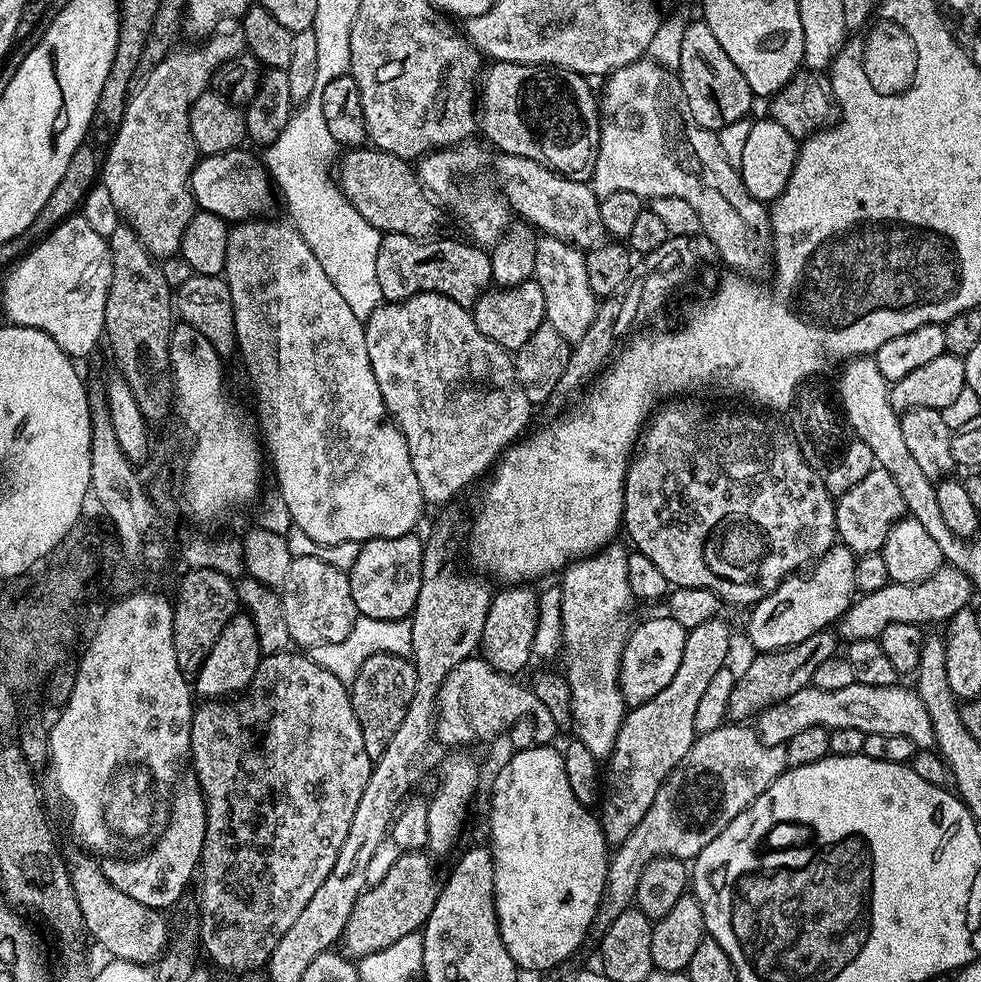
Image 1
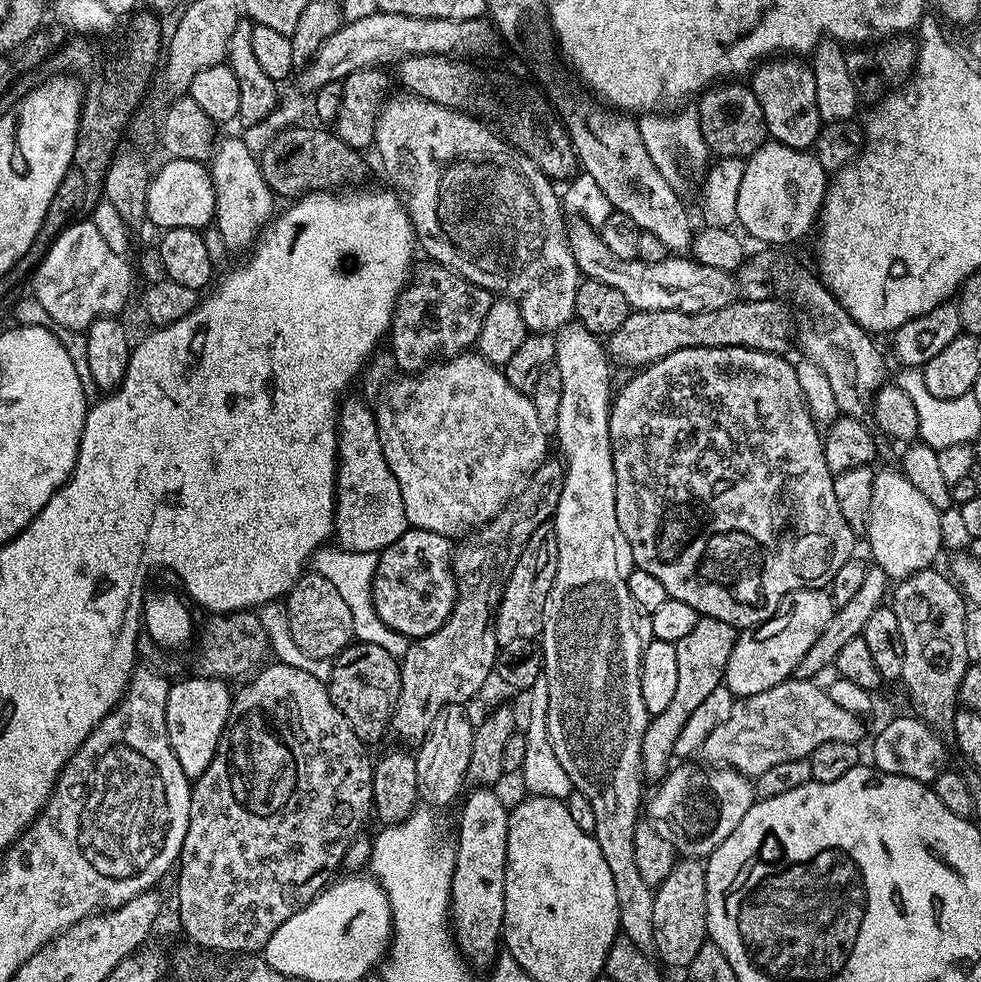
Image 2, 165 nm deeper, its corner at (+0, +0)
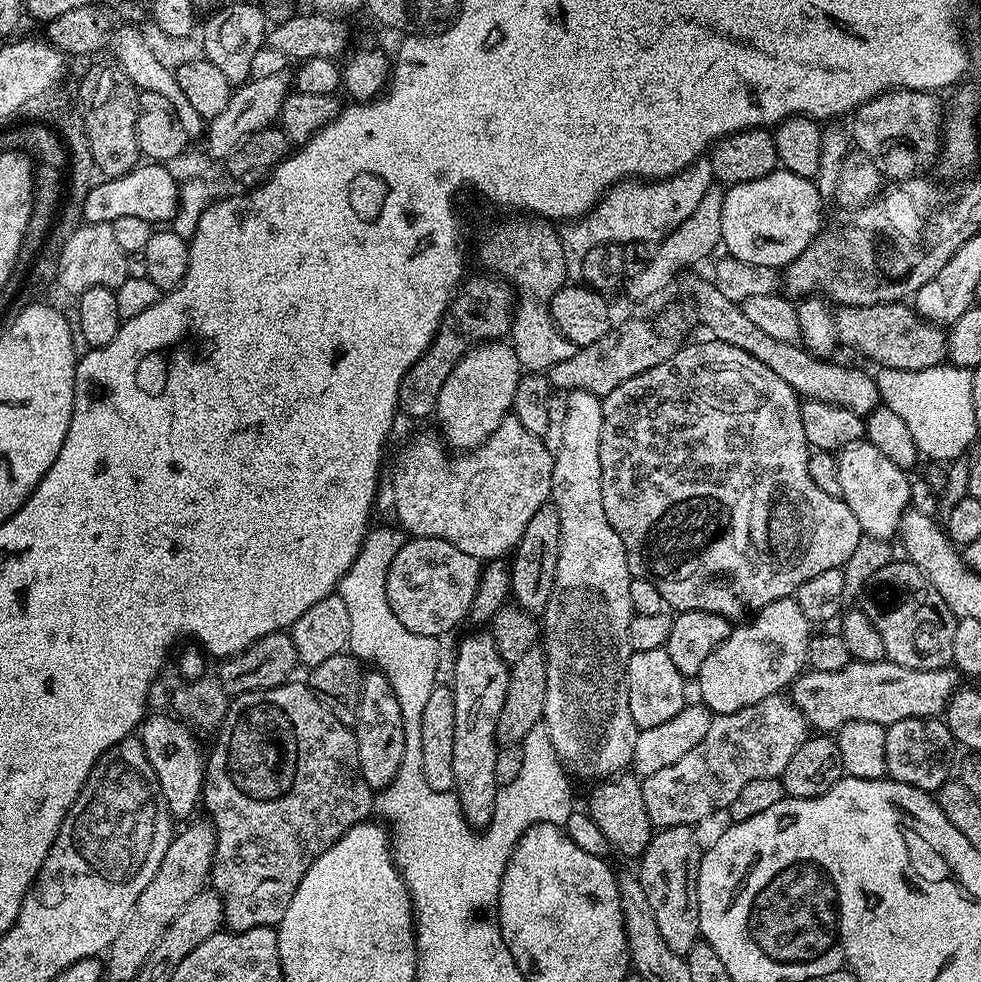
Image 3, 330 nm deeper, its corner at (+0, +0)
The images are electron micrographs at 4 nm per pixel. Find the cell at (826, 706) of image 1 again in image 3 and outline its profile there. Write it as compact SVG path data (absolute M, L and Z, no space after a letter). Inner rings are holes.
M777 694L757 704L745 704L742 710L734 714L716 716L710 730L706 730L706 738L689 750L674 766L666 766L666 770L658 770L658 774L650 774L642 780L642 802L646 802L646 814L650 814L650 822L657 829L674 826L699 825L699 820L712 816L715 812L731 809L734 798L738 798L742 786L754 782L754 778L783 777L790 758L794 758L794 750L802 746L802 742L810 735L810 725L804 715L796 709L791 699Z

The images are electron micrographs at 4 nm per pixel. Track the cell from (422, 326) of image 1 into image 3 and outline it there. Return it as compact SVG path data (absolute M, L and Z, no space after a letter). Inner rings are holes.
M505 418L485 444L475 450L453 455L456 457L451 460L445 445L435 435L418 436L401 454L396 473L390 479L396 495L396 520L399 527L412 536L433 536L450 542L458 546L458 550L463 550L481 562L499 560L515 553L516 543L522 538L522 530L526 530L526 522L534 518L538 506L549 503L552 494L554 454L544 445L543 439L530 434L522 422Z

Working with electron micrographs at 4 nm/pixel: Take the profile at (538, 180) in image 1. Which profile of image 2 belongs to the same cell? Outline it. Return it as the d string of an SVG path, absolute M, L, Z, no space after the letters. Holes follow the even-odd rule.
M584 222L570 228L570 243L576 265L587 279L606 282L614 290L622 290L629 309L638 312L654 310L678 310L686 314L698 314L710 310L722 310L722 306L735 304L738 299L735 275L726 270L714 270L680 254L670 254L662 262L647 264L641 260L623 260L614 258L606 250L599 231L593 230Z

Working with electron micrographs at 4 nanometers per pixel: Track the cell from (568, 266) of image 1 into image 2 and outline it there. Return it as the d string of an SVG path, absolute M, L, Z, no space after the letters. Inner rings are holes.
M573 322L560 329L556 336L556 359L554 366L558 374L562 374L562 402L558 405L558 426L554 433L554 440L560 443L559 455L564 466L564 481L561 493L558 494L558 506L554 523L556 525L556 537L558 538L558 570L554 574L554 586L550 586L550 594L546 598L546 610L544 611L544 631L539 637L538 643L542 649L542 674L546 678L548 687L548 729L550 730L550 746L554 746L554 754L562 770L570 777L573 789L584 795L586 803L592 807L591 831L596 837L598 846L602 850L602 858L606 858L606 867L610 875L614 877L614 891L618 897L618 914L620 915L621 933L634 942L634 946L645 950L653 947L654 938L654 889L646 886L642 879L642 873L638 870L634 858L634 830L638 819L642 814L642 800L640 795L644 792L646 777L642 771L642 738L648 729L649 714L646 710L646 702L642 702L642 678L640 667L644 657L645 643L652 639L652 628L648 625L648 616L637 609L634 598L630 598L630 586L628 579L633 570L632 555L630 554L630 542L626 542L626 534L622 534L622 526L618 526L616 517L616 479L614 478L614 462L612 461L612 443L610 442L610 430L608 429L608 410L614 399L614 384L612 388L612 376L608 373L610 357L602 343L601 337L596 336L586 326L579 322Z

